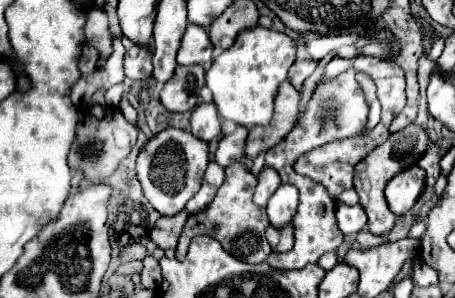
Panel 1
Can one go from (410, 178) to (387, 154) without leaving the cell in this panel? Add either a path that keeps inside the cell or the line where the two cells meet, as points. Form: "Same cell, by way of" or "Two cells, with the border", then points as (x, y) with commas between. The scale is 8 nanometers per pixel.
Two cells, with the border (396, 218), (395, 214), (390, 210), (385, 197), (386, 184), (408, 166), (417, 164)

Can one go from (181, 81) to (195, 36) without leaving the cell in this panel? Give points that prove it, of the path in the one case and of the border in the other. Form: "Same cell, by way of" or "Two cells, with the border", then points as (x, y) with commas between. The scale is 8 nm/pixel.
Two cells, with the border (179, 65), (195, 66), (196, 64), (201, 64), (203, 67), (206, 67)

